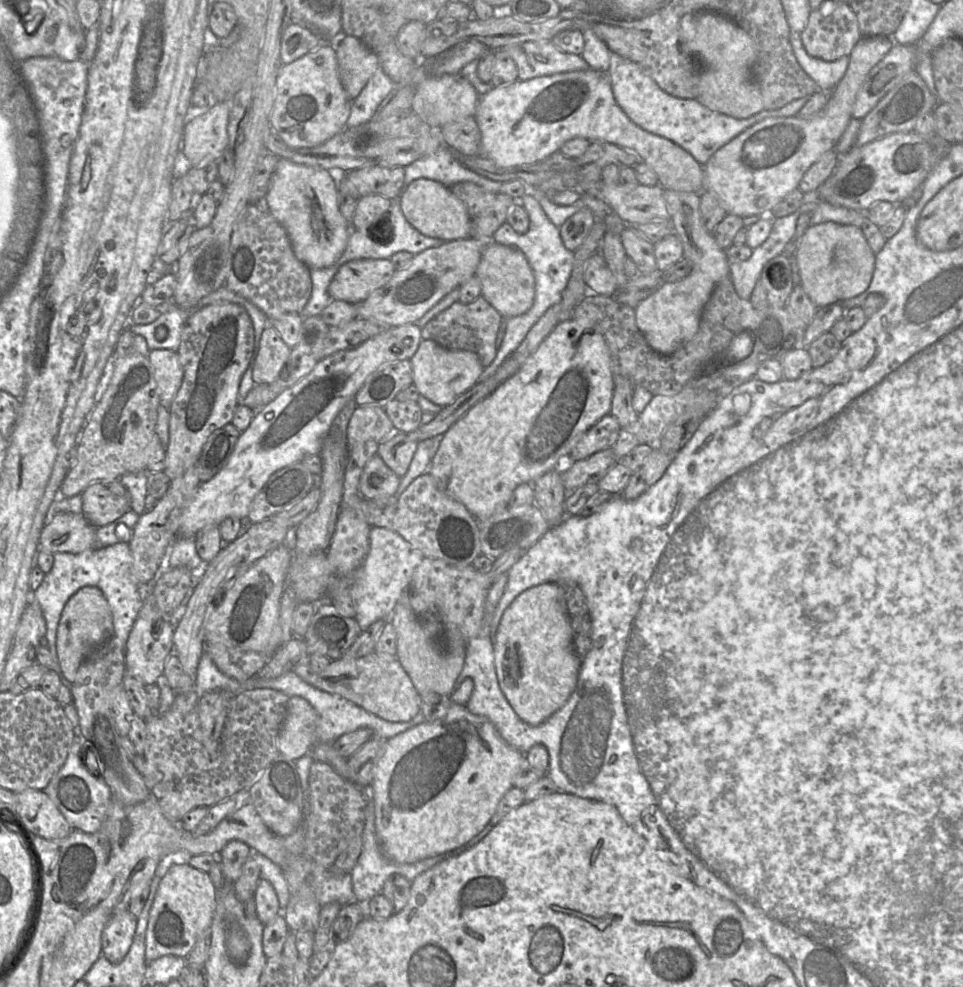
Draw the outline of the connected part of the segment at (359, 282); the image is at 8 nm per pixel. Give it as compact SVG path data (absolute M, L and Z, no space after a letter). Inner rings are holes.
M356 259L342 265L333 277L328 294L331 300L342 300L358 304L367 299L372 292L384 286L396 272L390 259Z

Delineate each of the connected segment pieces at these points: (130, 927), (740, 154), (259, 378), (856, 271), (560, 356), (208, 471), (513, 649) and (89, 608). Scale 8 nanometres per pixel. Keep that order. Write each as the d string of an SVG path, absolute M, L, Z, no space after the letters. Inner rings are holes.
M128 909L116 912L101 934L102 955L117 964L125 957L132 944L137 917Z
M862 36L849 54L849 63L843 78L829 93L829 99L821 112L811 119L797 116L769 117L744 130L718 149L703 165L704 190L713 192L727 214L742 218L751 215L768 215L771 209L788 193L798 188L805 172L825 152L834 149L852 119L856 95L870 70L889 52L894 45L891 37Z
M267 325L260 338L252 378L255 384L270 384L281 373L291 353L276 329Z
M832 221L809 226L795 252L801 286L818 308L841 303L866 291L873 277L875 257L861 227Z
M573 318L558 322L515 374L500 383L492 393L471 407L443 434L427 472L434 477L443 492L464 504L476 519L486 519L508 507L512 493L519 484L533 484L544 473L558 469L558 466L568 458L575 438L582 435L604 415L610 414L613 391L614 380L610 368L610 354L604 337L593 329L582 326Z
M228 423L210 435L196 463L201 483L209 481L227 464L240 434L232 423Z
M543 583L517 596L504 612L494 642L497 679L509 704L530 726L540 726L575 690L582 659L573 644L565 594L558 583Z
M84 586L64 606L57 628L56 651L62 676L73 683L82 662L114 635L113 619L103 592L95 586Z

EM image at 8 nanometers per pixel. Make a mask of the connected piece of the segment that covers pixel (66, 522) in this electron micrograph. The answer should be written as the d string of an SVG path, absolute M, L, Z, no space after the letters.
M57 512L51 522L46 524L41 531L37 554L40 551L51 554L58 552L81 553L95 546L95 528L82 514Z

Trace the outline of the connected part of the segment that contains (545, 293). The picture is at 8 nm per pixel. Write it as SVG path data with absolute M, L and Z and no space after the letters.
M528 192L520 199L520 203L527 211L530 219L527 232L524 234L517 233L506 221L495 231L492 241L501 245L517 248L523 252L534 273L535 296L533 304L527 312L508 318L504 338L497 350L497 354L493 361L487 367L484 367L482 373L478 377L478 382L484 381L494 374L506 357L520 345L528 331L545 311L553 304L561 301L562 292L567 286L572 272L574 252L568 250L564 246L559 227L562 226L568 218L582 210L584 207L588 207L597 220L603 220L605 222L607 232L620 235L628 225L607 203L594 195L586 197L583 202L578 200L573 205L562 206L553 203L547 195L536 196L532 192Z

